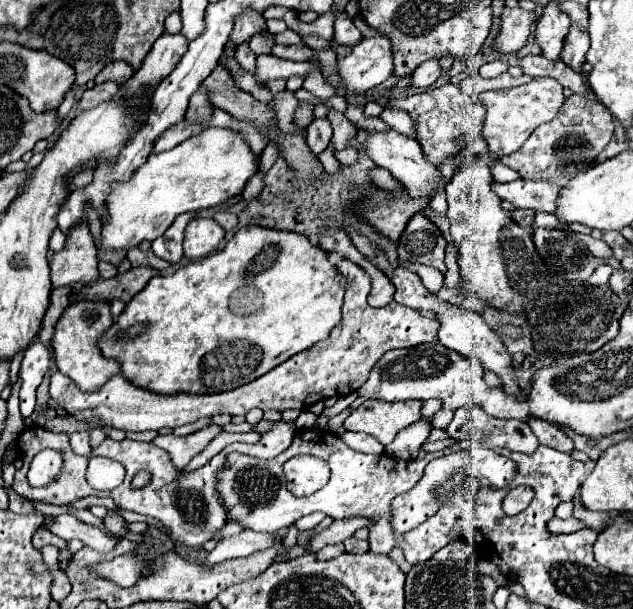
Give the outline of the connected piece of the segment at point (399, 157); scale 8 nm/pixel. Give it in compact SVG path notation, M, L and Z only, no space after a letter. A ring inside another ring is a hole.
M393 129L387 131L387 133L369 133L365 153L367 153L379 167L389 169L391 175L393 175L395 179L399 179L399 181L409 189L411 199L427 199L427 201L431 201L431 199L437 195L437 191L441 189L441 181L445 183L445 177L441 175L439 167L425 159L419 141L409 139L409 137L405 137L405 135L401 135L401 133L393 131Z

